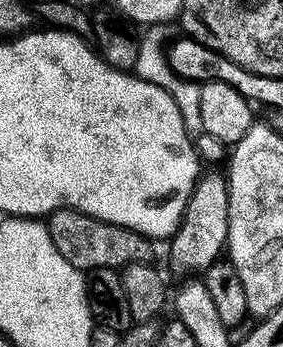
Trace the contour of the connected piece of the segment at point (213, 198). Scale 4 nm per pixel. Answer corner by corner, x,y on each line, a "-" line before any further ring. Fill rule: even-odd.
205,172
197,179
193,194
185,205
181,226
168,243
169,262
175,273
182,276
200,275
222,257
228,240
228,192
229,184
224,173

